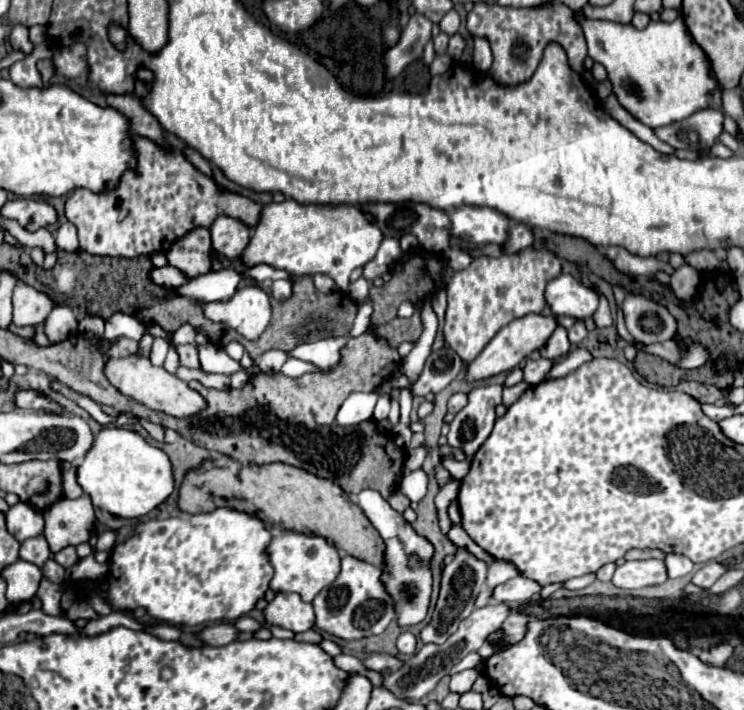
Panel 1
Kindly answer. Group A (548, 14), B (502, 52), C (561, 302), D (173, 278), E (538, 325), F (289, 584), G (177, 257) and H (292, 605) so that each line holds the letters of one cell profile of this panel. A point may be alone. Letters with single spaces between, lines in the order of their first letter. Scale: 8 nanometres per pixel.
A B
C
D
E
F
G
H

